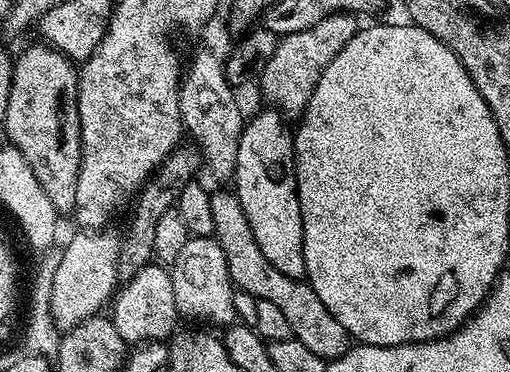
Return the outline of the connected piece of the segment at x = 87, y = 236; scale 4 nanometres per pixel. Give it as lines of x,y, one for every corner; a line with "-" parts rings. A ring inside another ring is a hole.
80,230
77,236
60,252
60,261
54,270
54,286
50,286
52,320
61,333
69,332
78,322
97,315
100,308
113,299
120,275
121,237
109,230

